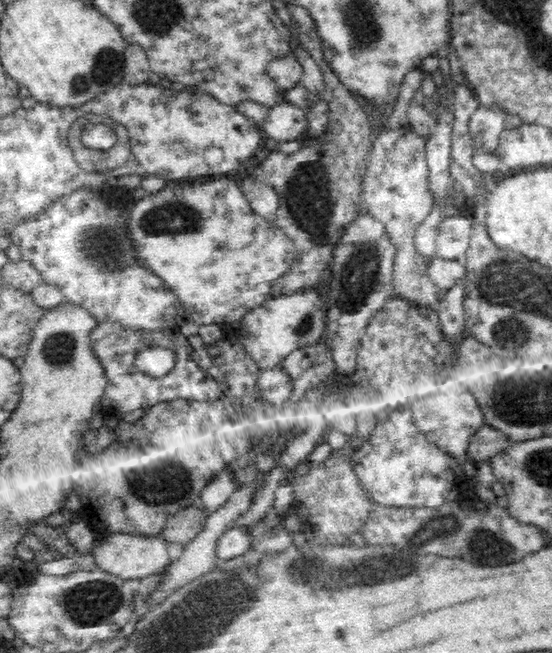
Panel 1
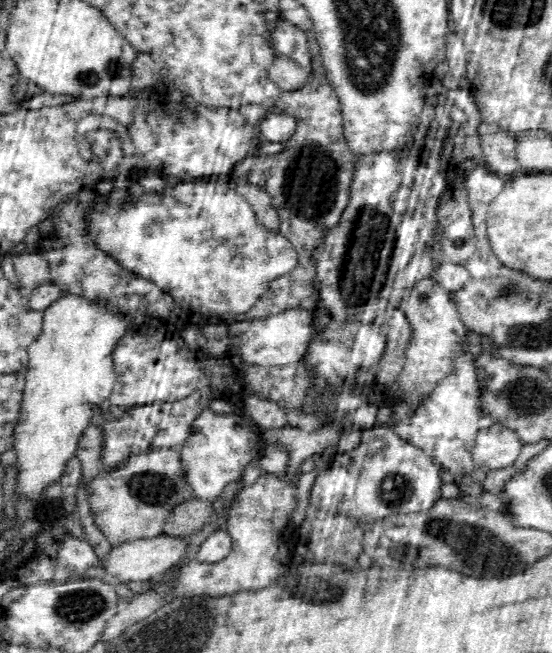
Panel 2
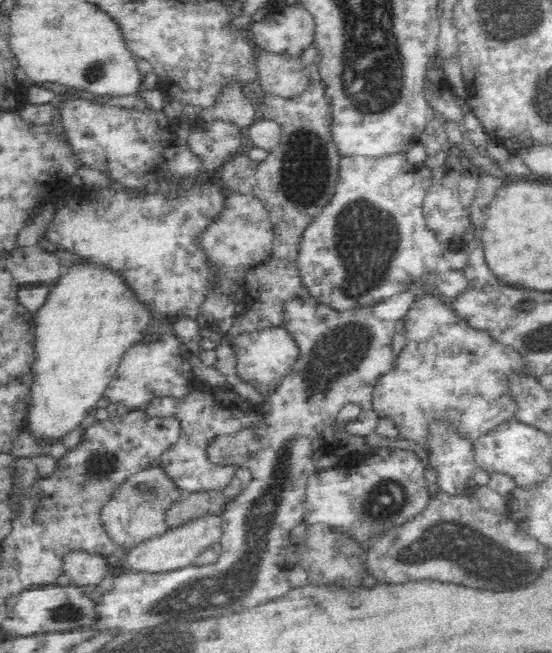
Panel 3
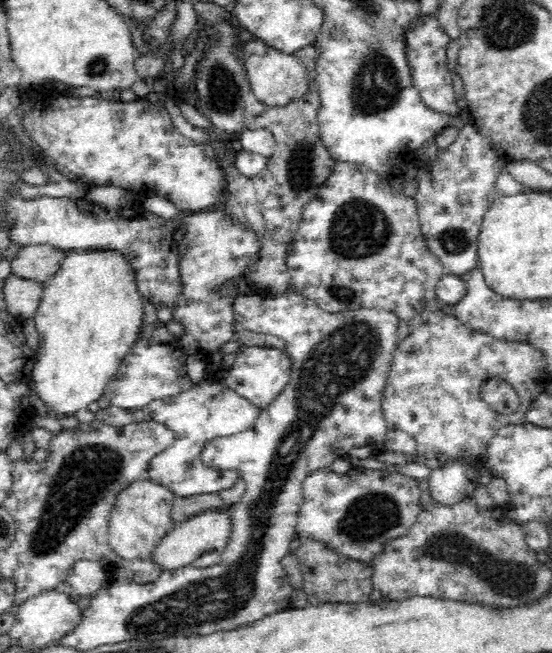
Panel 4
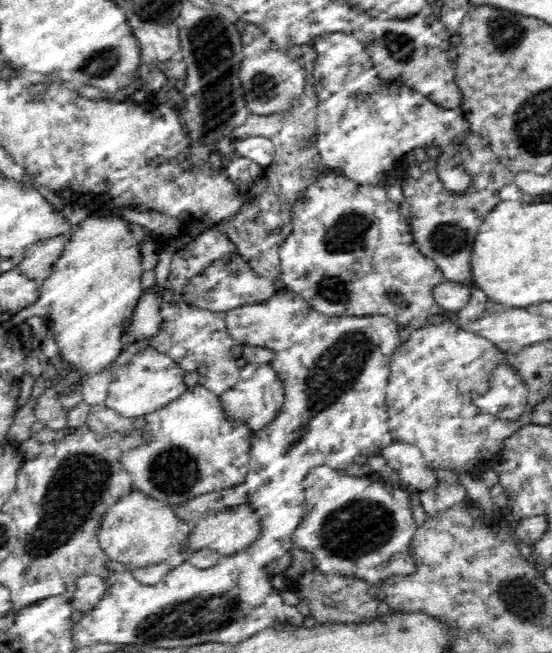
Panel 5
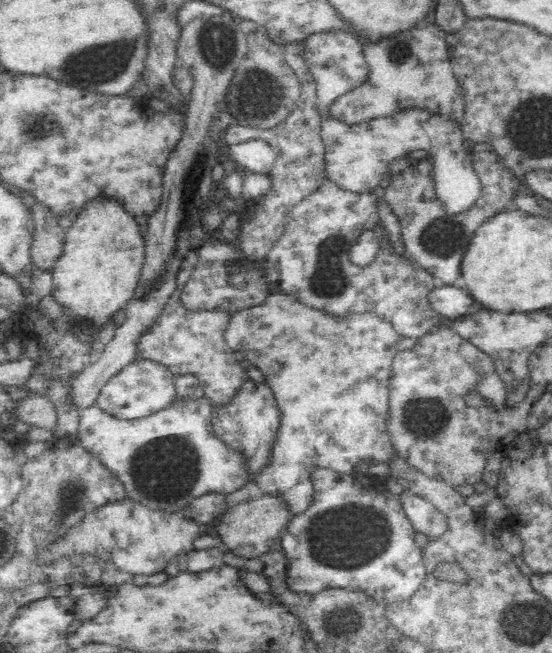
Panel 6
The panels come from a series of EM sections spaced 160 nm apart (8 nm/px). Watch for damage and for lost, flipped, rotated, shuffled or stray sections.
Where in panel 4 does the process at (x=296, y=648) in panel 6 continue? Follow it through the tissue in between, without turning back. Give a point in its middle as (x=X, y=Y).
(x=341, y=361)

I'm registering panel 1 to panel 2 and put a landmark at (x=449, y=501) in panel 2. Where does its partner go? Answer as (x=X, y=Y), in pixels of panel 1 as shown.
(x=455, y=499)

